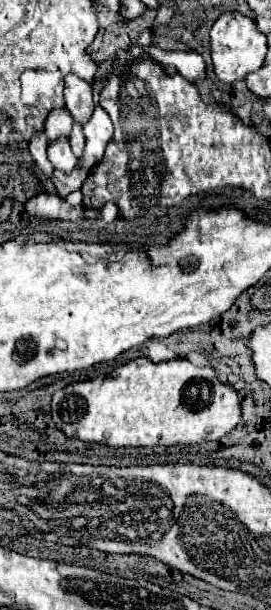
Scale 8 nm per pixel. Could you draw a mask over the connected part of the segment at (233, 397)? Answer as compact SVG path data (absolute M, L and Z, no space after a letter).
M138 357L118 369L116 377L94 377L54 393L52 419L72 439L110 447L194 445L218 441L242 419L240 395L220 383L210 365L198 367L188 359L152 363Z

